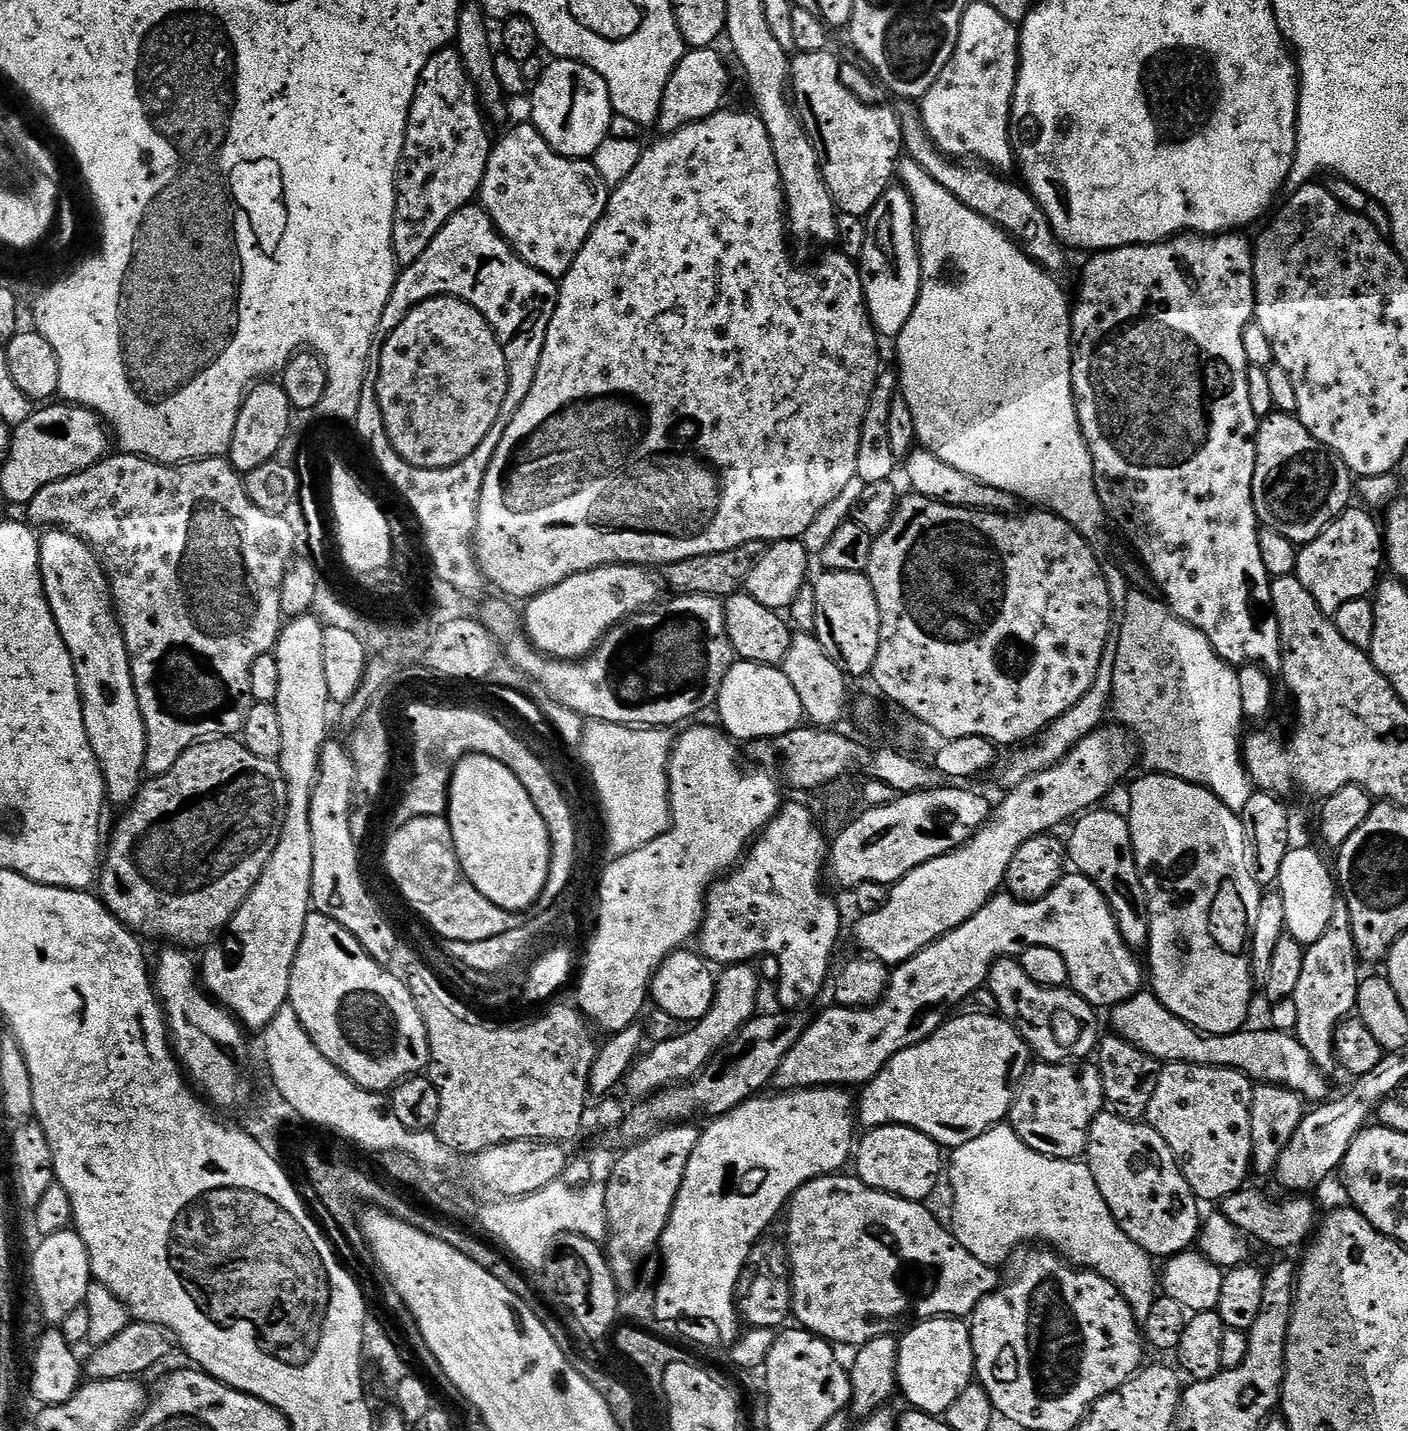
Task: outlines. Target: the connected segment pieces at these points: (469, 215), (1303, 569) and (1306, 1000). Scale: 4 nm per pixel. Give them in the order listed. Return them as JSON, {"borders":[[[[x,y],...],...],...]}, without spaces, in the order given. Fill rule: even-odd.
{"borders":[[[[469,206],[458,210],[442,230],[426,246],[426,254],[418,258],[418,262],[407,265],[397,275],[394,290],[390,290],[390,302],[386,302],[386,310],[382,310],[382,318],[378,318],[378,330],[376,331],[376,344],[383,345],[386,338],[406,318],[406,314],[424,300],[435,296],[453,296],[456,299],[465,300],[476,311],[484,315],[484,319],[491,326],[493,334],[502,346],[506,354],[506,366],[508,367],[508,389],[506,390],[506,402],[503,415],[511,417],[522,406],[526,394],[530,392],[530,386],[534,384],[534,378],[538,374],[538,362],[542,358],[542,350],[546,342],[546,330],[552,321],[552,315],[558,302],[560,293],[557,281],[551,280],[546,274],[534,270],[516,251],[508,245],[500,236],[500,232],[494,226],[494,222],[479,206]]],[[[1349,506],[1318,538],[1298,551],[1295,575],[1310,590],[1310,598],[1327,616],[1335,617],[1338,606],[1365,599],[1377,587],[1385,563],[1384,537],[1381,525],[1371,511]]],[[[1340,898],[1334,906],[1334,918],[1330,918],[1330,926],[1326,926],[1322,938],[1304,948],[1302,974],[1298,978],[1298,986],[1291,994],[1298,1010],[1294,1031],[1296,1040],[1326,1074],[1331,1073],[1331,1068],[1335,1069],[1338,1064],[1334,1050],[1336,1028],[1340,1021],[1349,1019],[1356,1012],[1358,986],[1362,979],[1359,966],[1350,914],[1346,902]]]]}

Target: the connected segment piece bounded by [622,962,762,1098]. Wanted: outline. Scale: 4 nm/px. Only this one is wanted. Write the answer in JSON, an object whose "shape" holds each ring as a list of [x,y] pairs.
{"shape":[[[745,962],[727,965],[721,972],[724,973],[716,976],[716,997],[708,1013],[701,1020],[685,1027],[672,1040],[653,1043],[648,1048],[649,1052],[645,1051],[628,1069],[628,1075],[622,1081],[622,1088],[630,1095],[636,1096],[632,1098],[651,1096],[653,1092],[659,1092],[669,1084],[691,1080],[747,1020],[757,1015],[756,999],[759,998],[760,986],[762,987],[759,971],[751,963]]]}

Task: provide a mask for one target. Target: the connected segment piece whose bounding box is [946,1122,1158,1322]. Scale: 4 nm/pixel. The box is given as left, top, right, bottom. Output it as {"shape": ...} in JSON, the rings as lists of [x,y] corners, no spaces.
{"shape":[[[996,1124],[986,1134],[978,1134],[978,1138],[966,1142],[962,1146],[951,1149],[952,1169],[947,1169],[946,1176],[952,1179],[952,1224],[953,1236],[978,1258],[978,1262],[986,1262],[1000,1266],[1015,1253],[1017,1248],[1032,1246],[1039,1242],[1060,1253],[1070,1264],[1077,1268],[1086,1268],[1096,1272],[1126,1298],[1130,1310],[1137,1321],[1143,1322],[1150,1315],[1150,1309],[1158,1295],[1158,1268],[1154,1258],[1134,1238],[1130,1238],[1118,1226],[1114,1214],[1110,1214],[1110,1206],[1106,1206],[1106,1198],[1102,1198],[1102,1190],[1098,1190],[1098,1182],[1094,1182],[1094,1174],[1090,1174],[1087,1163],[1083,1159],[1063,1160],[1050,1158],[1046,1154],[1038,1154],[1038,1150],[1030,1150],[1022,1138],[1014,1131],[1011,1124]]]}

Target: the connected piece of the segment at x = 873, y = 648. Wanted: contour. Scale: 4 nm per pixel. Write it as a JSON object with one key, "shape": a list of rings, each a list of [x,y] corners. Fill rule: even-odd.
{"shape":[[[827,570],[821,571],[821,576],[814,581],[816,590],[816,602],[818,606],[818,614],[816,618],[816,631],[814,635],[818,638],[818,642],[822,642],[822,650],[826,650],[826,654],[830,654],[830,658],[841,670],[845,677],[853,678],[852,676],[867,677],[871,673],[874,666],[874,658],[878,654],[878,638],[880,637],[880,615],[878,614],[878,598],[874,598],[874,586],[870,586],[867,575],[863,572],[830,572]]]}

